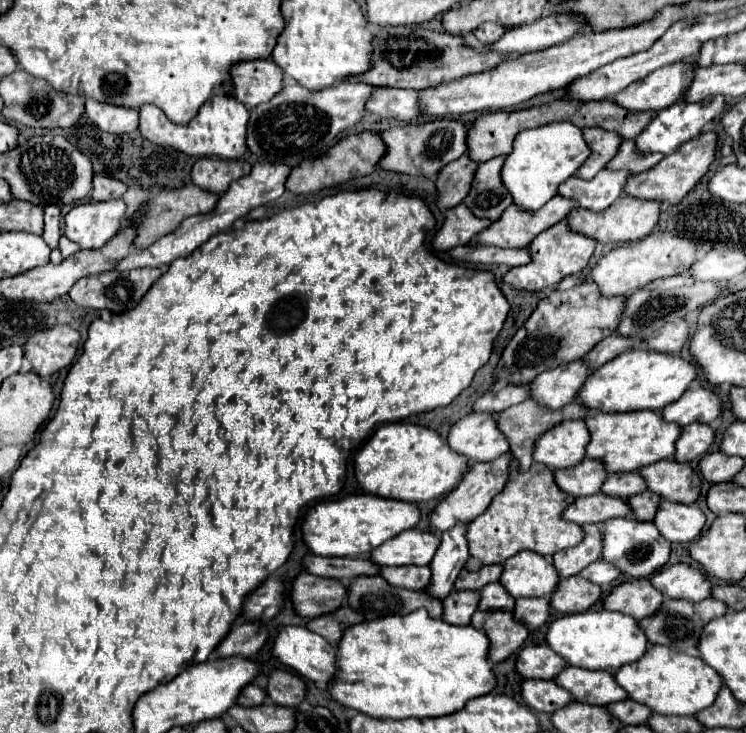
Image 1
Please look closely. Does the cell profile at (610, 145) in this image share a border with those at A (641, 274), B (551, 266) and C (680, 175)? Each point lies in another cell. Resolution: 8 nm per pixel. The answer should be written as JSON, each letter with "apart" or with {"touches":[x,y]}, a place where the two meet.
{"A":"apart","B":"apart","C":"apart"}

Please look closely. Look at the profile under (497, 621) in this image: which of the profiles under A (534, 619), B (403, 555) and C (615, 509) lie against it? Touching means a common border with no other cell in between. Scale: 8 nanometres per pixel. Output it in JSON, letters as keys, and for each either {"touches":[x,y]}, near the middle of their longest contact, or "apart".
{"A":{"touches":[518,622]},"B":"apart","C":"apart"}

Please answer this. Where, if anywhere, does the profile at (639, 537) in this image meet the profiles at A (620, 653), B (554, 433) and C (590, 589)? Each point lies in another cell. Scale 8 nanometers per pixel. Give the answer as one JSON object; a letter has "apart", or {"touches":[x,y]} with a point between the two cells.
{"A":"apart","B":"apart","C":"apart"}

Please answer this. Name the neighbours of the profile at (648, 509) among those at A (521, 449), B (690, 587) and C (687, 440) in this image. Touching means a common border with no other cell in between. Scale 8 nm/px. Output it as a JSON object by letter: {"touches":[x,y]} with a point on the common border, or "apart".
{"A":"apart","B":"apart","C":"apart"}

